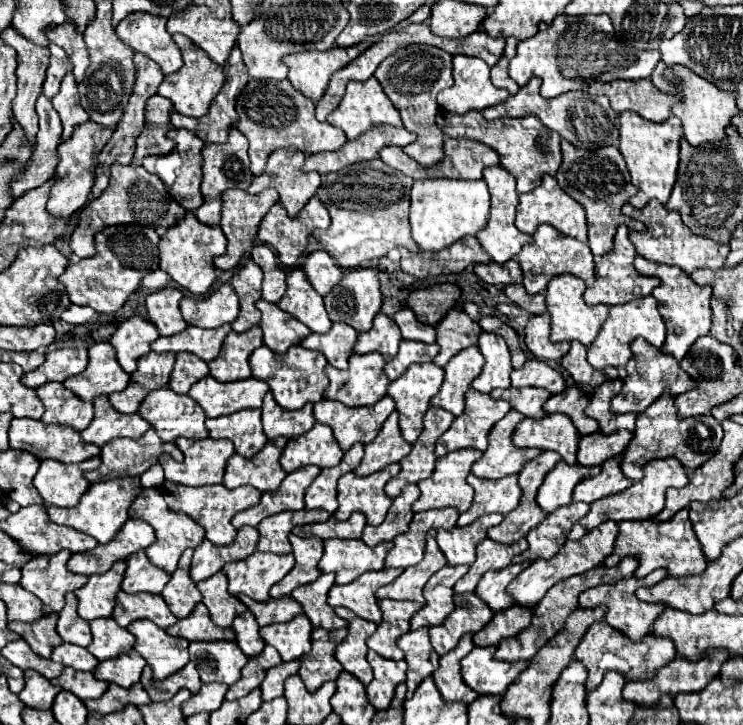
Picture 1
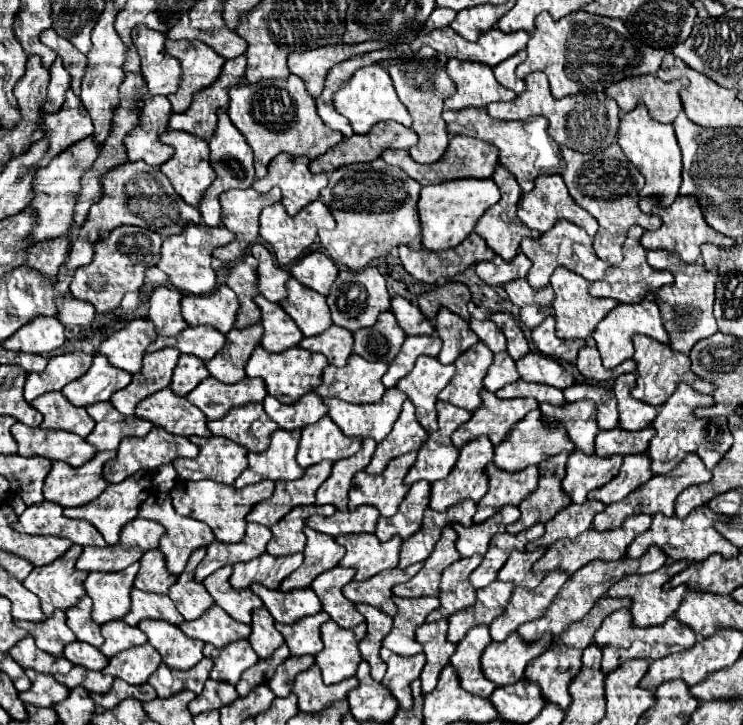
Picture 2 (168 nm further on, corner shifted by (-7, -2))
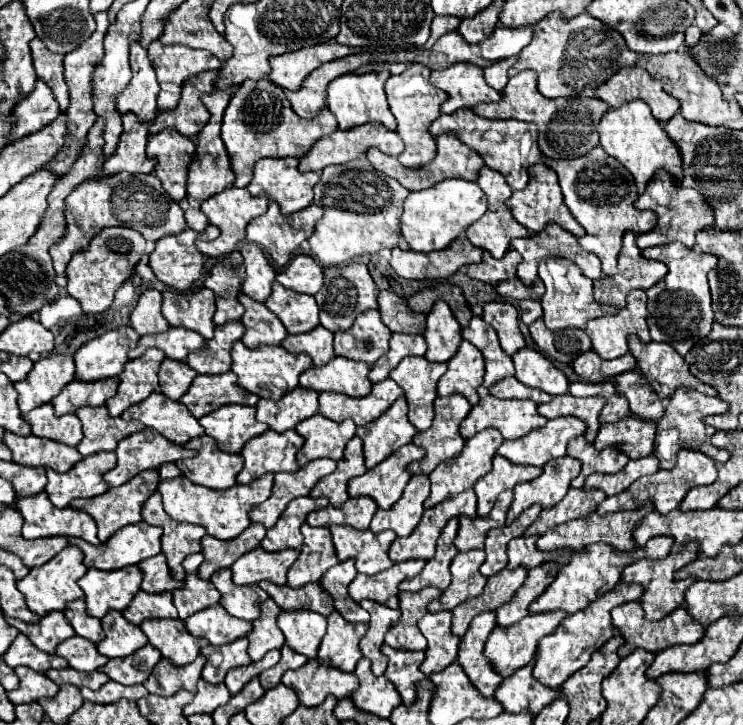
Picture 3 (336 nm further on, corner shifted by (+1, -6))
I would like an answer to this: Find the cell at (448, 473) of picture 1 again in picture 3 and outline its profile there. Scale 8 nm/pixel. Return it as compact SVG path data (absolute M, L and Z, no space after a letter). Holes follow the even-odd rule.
M484 429L480 433L476 433L472 439L466 439L466 445L462 449L462 453L454 459L448 459L444 463L440 463L432 473L430 473L430 483L432 483L432 491L430 497L426 499L424 507L430 509L438 503L442 503L444 499L448 499L448 495L456 495L460 491L468 491L474 487L474 483L492 469L492 459L496 455L496 449L502 445L502 435L496 429Z

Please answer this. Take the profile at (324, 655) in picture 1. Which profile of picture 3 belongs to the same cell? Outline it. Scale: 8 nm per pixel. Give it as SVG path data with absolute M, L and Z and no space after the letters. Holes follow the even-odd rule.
M332 613L328 617L328 633L324 635L318 651L318 661L328 661L330 667L340 669L344 673L352 673L356 663L360 661L362 653L358 643L362 633L366 631L364 625L352 625L340 617L340 613Z

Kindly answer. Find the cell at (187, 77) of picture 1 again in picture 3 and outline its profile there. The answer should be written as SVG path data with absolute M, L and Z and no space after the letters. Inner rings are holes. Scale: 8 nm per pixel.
M152 41L148 47L148 57L156 69L158 81L160 81L160 97L158 97L158 107L160 111L170 111L172 107L178 105L182 85L208 71L208 69L218 69L222 63L210 55L208 51L200 49L188 49L182 45L162 45L160 41Z

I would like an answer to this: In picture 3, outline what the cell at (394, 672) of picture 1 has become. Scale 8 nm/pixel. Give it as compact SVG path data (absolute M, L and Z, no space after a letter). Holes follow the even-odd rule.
M382 645L382 653L388 657L388 669L384 677L394 683L396 691L402 697L402 703L412 705L416 699L414 685L424 679L424 675L420 673L424 651L396 651L388 645Z

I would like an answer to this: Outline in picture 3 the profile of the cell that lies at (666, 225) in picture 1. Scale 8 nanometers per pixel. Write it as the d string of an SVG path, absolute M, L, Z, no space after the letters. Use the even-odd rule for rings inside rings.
M658 171L658 175L648 183L646 191L636 199L638 209L650 209L658 215L658 223L652 231L638 235L636 243L640 249L646 247L656 247L656 245L666 245L672 241L682 243L688 249L694 249L694 237L698 231L704 231L706 227L714 225L712 219L712 209L704 201L704 197L696 189L686 189L686 187L676 187L672 177L666 175L666 171Z

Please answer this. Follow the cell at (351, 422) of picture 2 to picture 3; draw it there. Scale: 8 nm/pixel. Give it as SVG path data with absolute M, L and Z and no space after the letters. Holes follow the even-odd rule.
M386 379L372 387L368 397L354 398L339 393L322 392L319 394L319 413L335 422L352 419L356 425L366 425L378 419L398 397L402 389Z

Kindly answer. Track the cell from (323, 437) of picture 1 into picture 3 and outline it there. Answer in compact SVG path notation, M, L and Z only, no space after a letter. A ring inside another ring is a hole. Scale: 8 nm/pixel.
M314 415L296 425L296 433L304 437L304 445L298 453L296 463L302 467L314 459L342 459L346 443L356 435L356 425L346 419L342 423L334 423L322 415Z

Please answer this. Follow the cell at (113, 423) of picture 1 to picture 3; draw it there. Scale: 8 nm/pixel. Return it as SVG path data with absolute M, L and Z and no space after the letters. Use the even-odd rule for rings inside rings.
M80 407L76 415L84 427L84 439L76 447L84 457L98 451L114 451L118 441L144 429L144 423L124 421L120 417L110 417L108 409L102 407Z

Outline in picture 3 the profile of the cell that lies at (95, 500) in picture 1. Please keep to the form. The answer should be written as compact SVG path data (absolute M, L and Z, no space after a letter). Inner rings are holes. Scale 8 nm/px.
M156 469L144 471L144 473L136 475L136 477L132 477L126 485L108 489L106 493L102 493L102 495L98 495L98 497L92 497L92 499L76 499L76 501L70 503L70 507L92 515L92 519L94 519L96 525L98 525L98 539L100 539L102 543L106 543L106 541L110 539L110 535L116 533L118 529L122 529L124 525L142 521L140 509L142 509L142 505L146 503L146 499L156 491L158 483L160 483L160 477L158 477L158 471L156 471Z

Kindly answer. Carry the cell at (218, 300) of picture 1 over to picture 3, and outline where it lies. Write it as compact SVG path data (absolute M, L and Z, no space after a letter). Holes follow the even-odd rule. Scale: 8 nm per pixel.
M206 287L192 293L166 291L162 303L162 315L172 327L184 327L200 333L206 339L214 335L214 293Z

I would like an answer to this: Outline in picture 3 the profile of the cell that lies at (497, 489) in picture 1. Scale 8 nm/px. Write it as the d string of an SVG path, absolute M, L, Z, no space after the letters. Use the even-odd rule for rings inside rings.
M500 455L494 457L494 467L488 475L476 481L474 493L478 497L478 515L484 517L490 513L492 505L496 503L496 497L506 491L514 489L518 483L526 483L536 479L542 473L542 467L520 467L508 463L508 459L502 459Z

